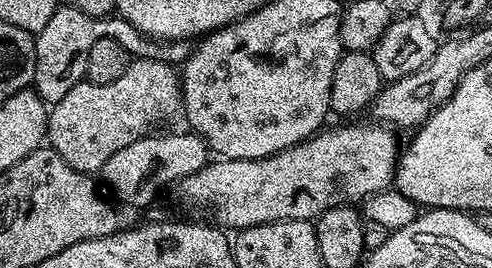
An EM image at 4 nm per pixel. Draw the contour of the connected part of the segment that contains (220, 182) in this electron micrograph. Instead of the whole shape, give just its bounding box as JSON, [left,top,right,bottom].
[176,125,400,228]

